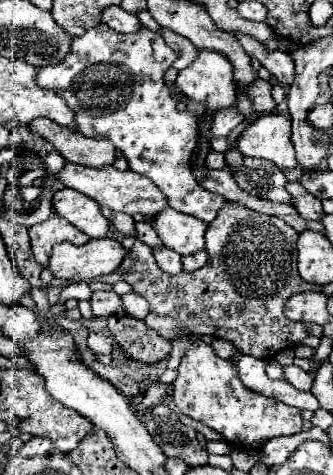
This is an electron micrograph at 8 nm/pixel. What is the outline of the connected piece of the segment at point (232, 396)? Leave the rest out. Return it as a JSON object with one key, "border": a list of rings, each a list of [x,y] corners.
{"border":[[[202,342],[190,350],[178,366],[178,378],[174,380],[174,404],[182,414],[206,424],[232,446],[244,446],[260,452],[264,444],[276,436],[290,436],[302,430],[302,410],[284,404],[274,396],[258,394],[244,386],[238,378],[238,368],[232,360],[222,360],[214,354],[212,346]]]}

